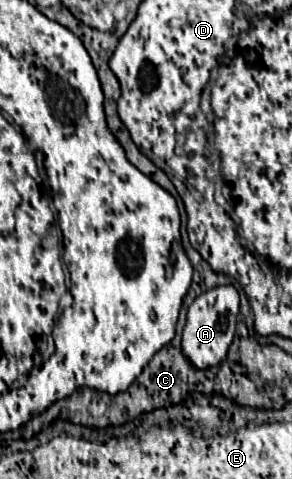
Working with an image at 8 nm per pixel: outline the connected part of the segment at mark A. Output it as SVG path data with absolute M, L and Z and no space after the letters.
M218 286L200 294L188 308L186 324L182 330L182 354L198 370L208 370L208 366L218 366L228 354L228 346L234 340L238 318L238 292L234 286Z

